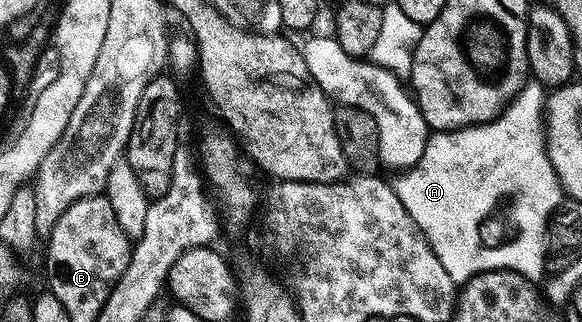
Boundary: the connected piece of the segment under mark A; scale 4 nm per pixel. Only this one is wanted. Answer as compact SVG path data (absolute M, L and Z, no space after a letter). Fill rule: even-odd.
M538 83L524 84L516 97L511 98L500 115L503 117L499 123L489 121L489 127L479 125L467 125L463 129L450 131L435 131L428 136L427 146L424 148L421 159L410 169L400 172L399 178L394 178L395 193L401 199L405 211L413 219L413 223L422 231L424 239L429 243L433 255L441 259L441 267L449 271L449 279L457 283L468 281L470 277L478 273L488 273L494 269L508 270L524 279L536 279L545 273L547 260L547 222L551 220L552 213L560 204L561 190L559 181L555 178L553 167L547 158L547 151L539 149L540 143L545 137L535 137L535 128L541 124L541 110L545 105L545 89ZM495 165L511 165L511 174L504 176L501 187L517 187L519 185L519 197L517 197L517 221L519 227L525 227L527 233L521 233L521 239L513 245L513 259L503 259L501 255L485 253L479 249L477 243L477 223L483 217L484 198L471 193L471 185L491 185L495 181Z

